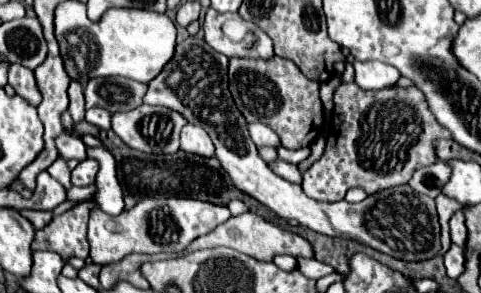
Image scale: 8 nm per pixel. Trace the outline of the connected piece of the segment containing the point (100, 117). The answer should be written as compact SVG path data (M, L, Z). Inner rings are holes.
M89 108L85 114L85 120L101 130L109 130L111 128L111 114L103 108Z

